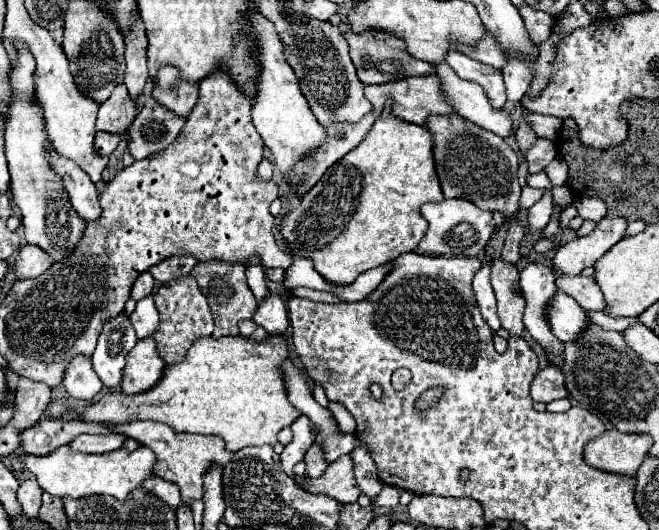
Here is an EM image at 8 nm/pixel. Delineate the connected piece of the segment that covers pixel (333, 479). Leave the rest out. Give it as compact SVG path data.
M343 456L339 460L335 460L323 476L319 478L309 478L305 476L301 480L301 488L313 494L325 494L341 504L349 504L349 502L357 502L361 490L355 482L355 474L353 474L353 460L351 456Z

